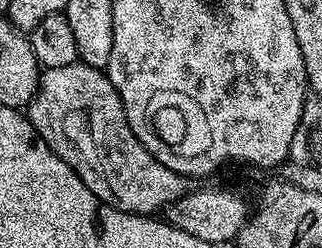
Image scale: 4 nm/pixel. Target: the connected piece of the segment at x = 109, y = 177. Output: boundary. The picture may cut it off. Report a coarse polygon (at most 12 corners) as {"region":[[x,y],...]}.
{"region":[[45,69],[34,134],[102,204],[189,191],[134,135],[102,69]]}

